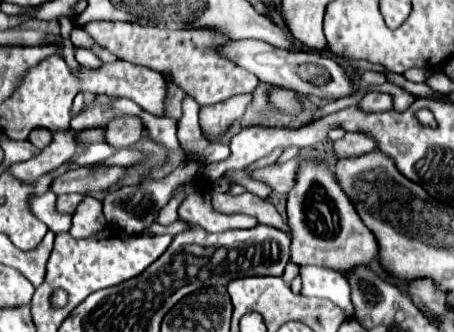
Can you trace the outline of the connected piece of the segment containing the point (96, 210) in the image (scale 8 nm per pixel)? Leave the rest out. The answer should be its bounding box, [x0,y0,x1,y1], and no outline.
[70,196,108,238]

